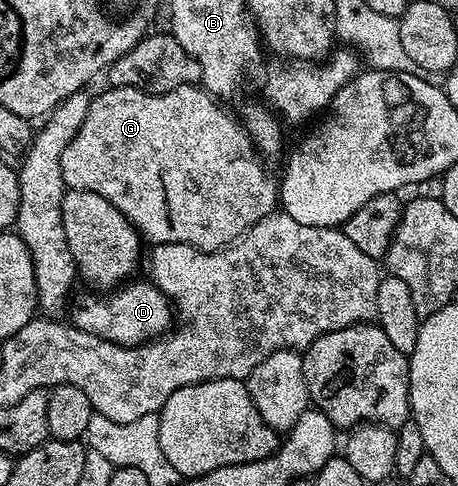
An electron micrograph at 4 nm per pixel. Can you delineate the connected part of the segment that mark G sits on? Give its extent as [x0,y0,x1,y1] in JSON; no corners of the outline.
[63,85,278,251]

